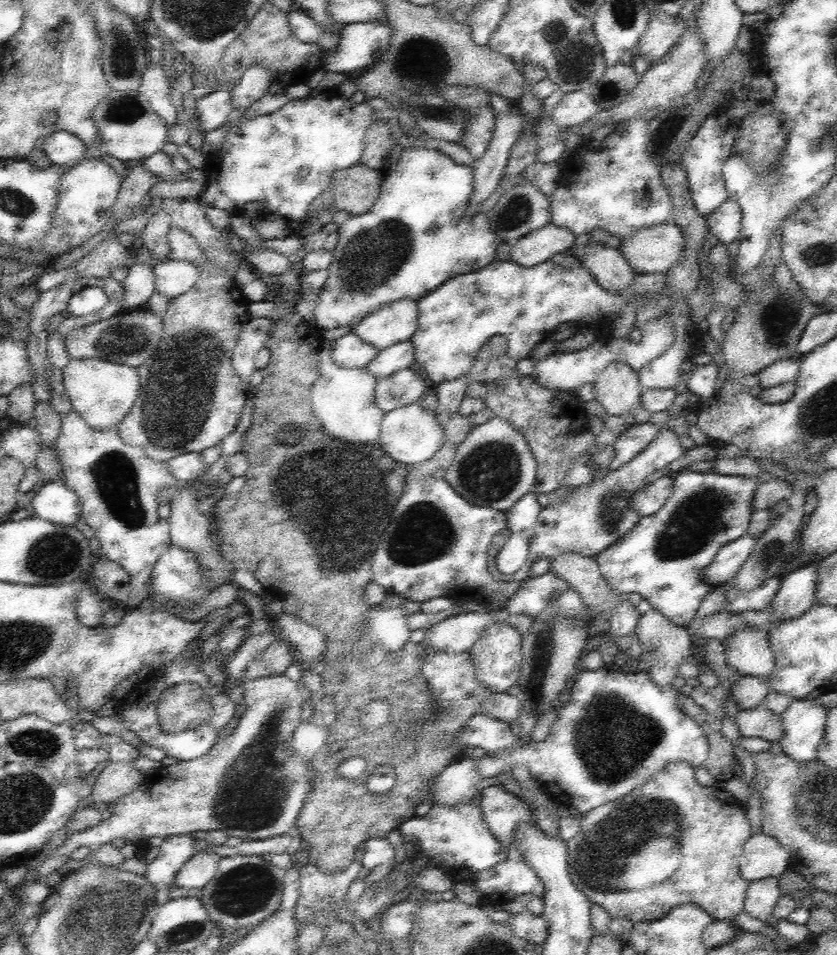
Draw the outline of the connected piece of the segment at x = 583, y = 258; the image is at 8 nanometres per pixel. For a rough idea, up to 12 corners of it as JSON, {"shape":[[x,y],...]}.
{"shape":[[588,242],[574,254],[604,290],[636,273],[619,249]]}

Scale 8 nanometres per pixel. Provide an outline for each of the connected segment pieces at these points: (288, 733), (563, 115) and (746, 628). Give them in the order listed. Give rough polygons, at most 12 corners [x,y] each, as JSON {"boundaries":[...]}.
{"boundaries":[[[245,680],[206,754],[161,766],[30,878],[114,838],[286,834],[315,771],[300,682]],[[582,90],[565,94],[550,116],[562,129],[582,126],[599,108]],[[742,624],[722,640],[727,664],[765,679],[774,669],[768,627]]]}

